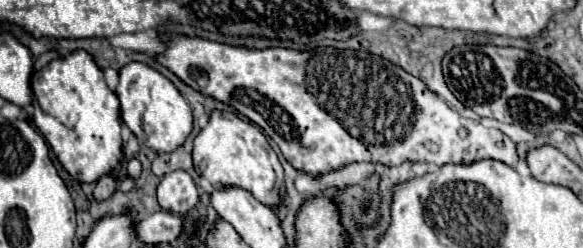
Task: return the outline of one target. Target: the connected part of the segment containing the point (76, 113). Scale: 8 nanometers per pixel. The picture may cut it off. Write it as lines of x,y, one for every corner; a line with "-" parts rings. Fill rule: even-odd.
75,50
65,58
55,58
43,70
33,74
31,88
37,104
33,122
45,136
61,166
77,182
87,184
111,174
123,156
119,98
107,88
103,70
93,58
83,50

